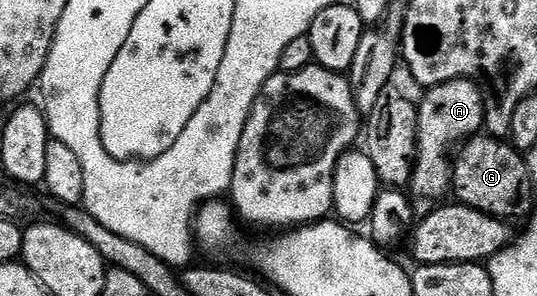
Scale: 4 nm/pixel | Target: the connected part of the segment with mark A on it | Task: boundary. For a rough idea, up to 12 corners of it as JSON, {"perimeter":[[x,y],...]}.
{"perimeter":[[466,77],[431,86],[416,110],[406,189],[449,192],[450,154],[485,128],[484,95]]}

